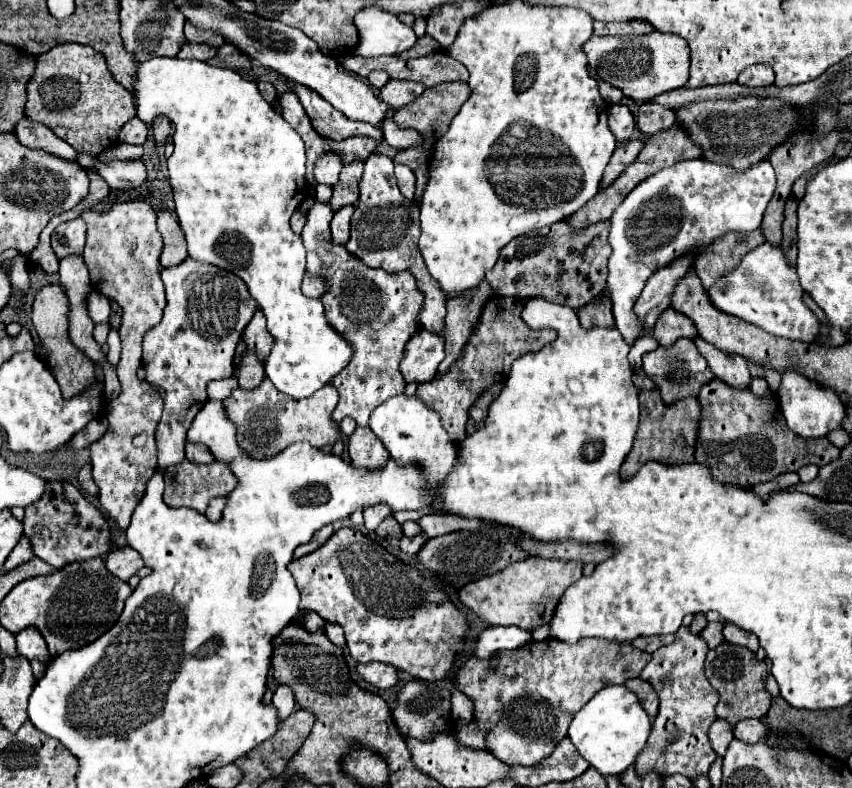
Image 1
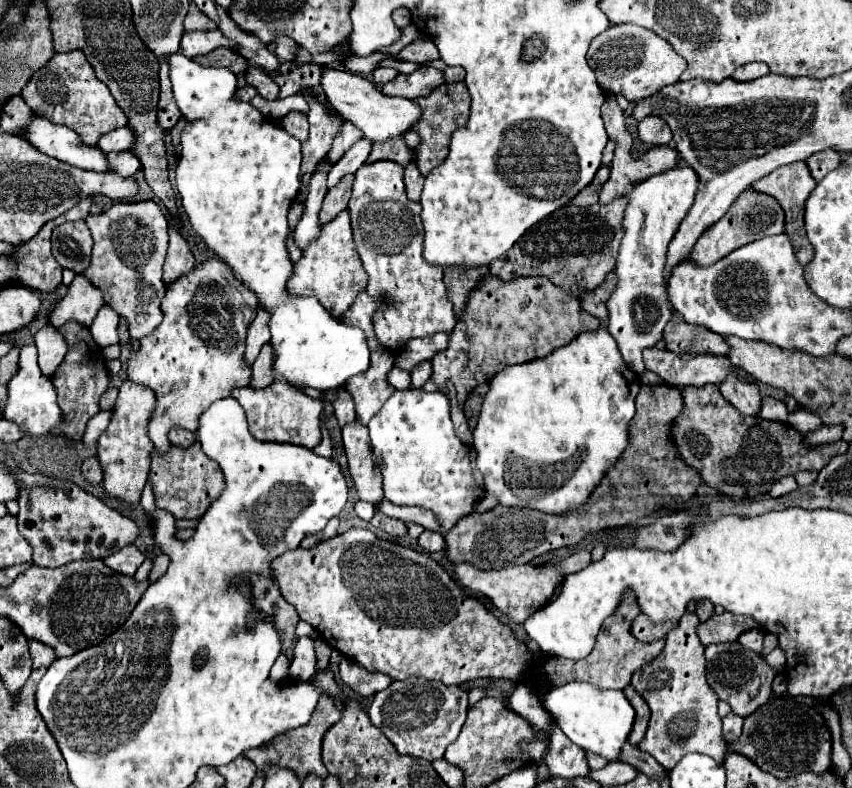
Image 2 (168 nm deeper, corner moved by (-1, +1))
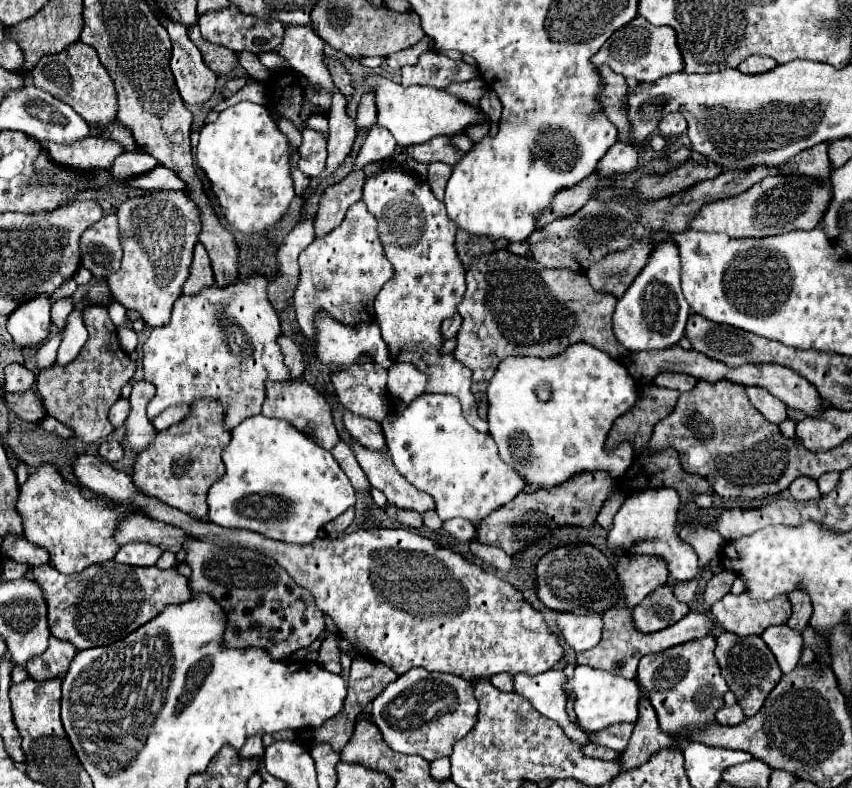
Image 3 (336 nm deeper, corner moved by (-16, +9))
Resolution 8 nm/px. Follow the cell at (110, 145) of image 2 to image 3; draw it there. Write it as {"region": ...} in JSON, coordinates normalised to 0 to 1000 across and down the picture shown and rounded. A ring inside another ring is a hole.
{"region":[[[108,171],[103,179],[96,179],[94,184],[52,184],[52,189],[59,194],[61,204],[77,207],[87,214],[103,217],[103,214],[127,214],[131,212],[134,199],[146,194],[146,187],[134,176],[122,176]]]}

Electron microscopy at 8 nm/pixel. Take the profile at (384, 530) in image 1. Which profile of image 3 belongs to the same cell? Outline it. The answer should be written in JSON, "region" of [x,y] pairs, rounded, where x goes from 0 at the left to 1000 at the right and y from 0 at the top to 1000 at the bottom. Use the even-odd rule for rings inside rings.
{"region":[[[455,641],[455,643],[453,643],[453,654],[455,654],[458,659],[477,666],[477,669],[486,669],[486,671],[495,669],[495,654],[488,651],[488,648],[474,648],[474,646],[467,646],[467,643],[462,643],[462,641]]]}

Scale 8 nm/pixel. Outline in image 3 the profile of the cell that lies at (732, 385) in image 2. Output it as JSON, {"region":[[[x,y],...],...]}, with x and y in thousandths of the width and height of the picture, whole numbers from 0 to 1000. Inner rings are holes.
{"region":[[[876,491],[876,501],[880,506],[880,511],[906,537],[915,537],[923,529],[923,514],[911,506],[906,499],[901,499],[901,494],[897,491]]]}

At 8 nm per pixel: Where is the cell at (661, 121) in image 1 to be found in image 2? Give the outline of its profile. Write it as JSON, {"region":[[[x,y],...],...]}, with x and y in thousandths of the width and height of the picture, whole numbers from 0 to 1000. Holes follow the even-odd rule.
{"region":[[[757,148],[750,156],[750,176],[764,187],[783,184],[788,179],[788,164],[776,148]]]}

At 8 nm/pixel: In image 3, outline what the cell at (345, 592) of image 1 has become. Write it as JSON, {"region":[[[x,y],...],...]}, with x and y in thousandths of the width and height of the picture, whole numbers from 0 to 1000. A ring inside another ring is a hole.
{"region":[[[110,577],[92,580],[87,585],[87,598],[94,613],[113,623],[115,628],[122,628],[138,638],[153,638],[174,656],[204,666],[235,687],[249,692],[279,692],[303,699],[317,709],[324,709],[324,714],[329,714],[331,722],[338,725],[347,742],[357,745],[369,755],[371,770],[394,791],[401,811],[411,813],[423,831],[455,844],[467,857],[481,852],[484,846],[533,854],[549,864],[573,862],[589,852],[599,857],[631,857],[648,849],[650,841],[660,836],[660,821],[655,816],[655,808],[643,798],[638,783],[627,775],[624,768],[620,768],[596,737],[582,732],[582,727],[577,725],[568,725],[561,717],[549,714],[542,704],[531,702],[523,694],[514,694],[509,687],[493,681],[479,671],[420,671],[404,681],[373,681],[362,692],[345,692],[315,684],[298,674],[265,671],[246,661],[228,659],[214,651],[211,646],[204,646],[190,638],[188,633],[167,626],[148,600],[134,595],[131,590],[117,585]]]}

